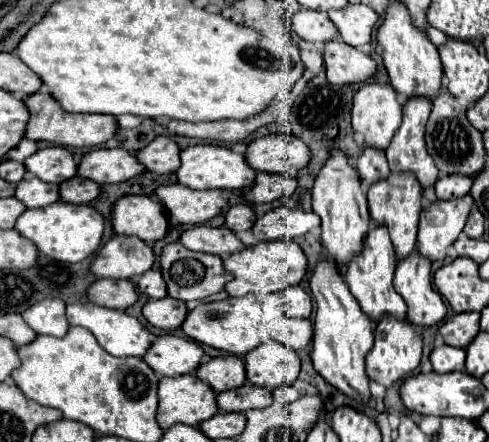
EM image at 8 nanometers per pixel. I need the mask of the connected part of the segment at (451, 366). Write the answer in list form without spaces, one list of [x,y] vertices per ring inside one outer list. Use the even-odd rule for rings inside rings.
[[[451,345],[435,347],[429,359],[435,373],[453,373],[465,369],[465,349],[455,349]]]

